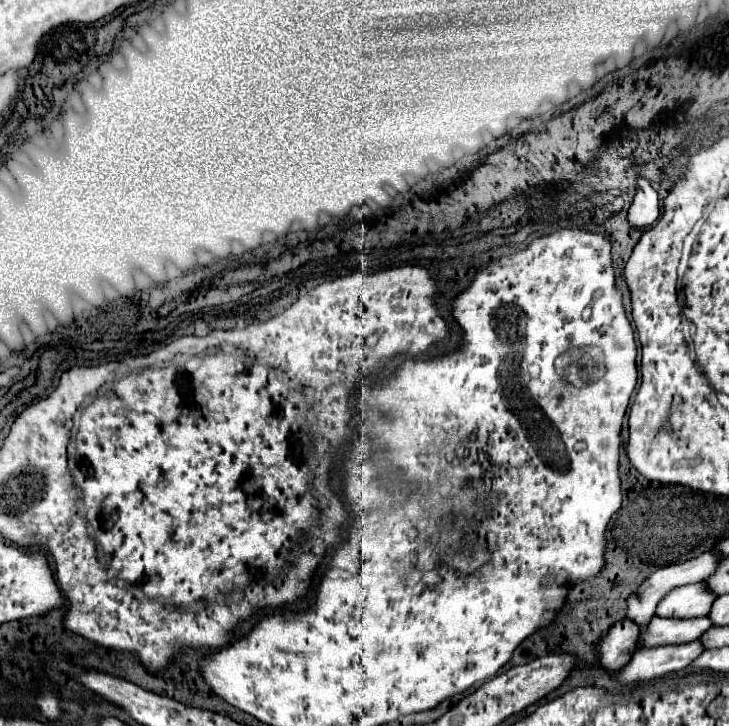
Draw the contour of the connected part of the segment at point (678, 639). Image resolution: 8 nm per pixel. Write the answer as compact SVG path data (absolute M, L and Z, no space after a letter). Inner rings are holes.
M654 616L646 626L642 626L638 646L640 648L654 648L654 646L688 644L688 642L694 642L710 626L712 626L712 622L708 618L670 620L670 618Z

